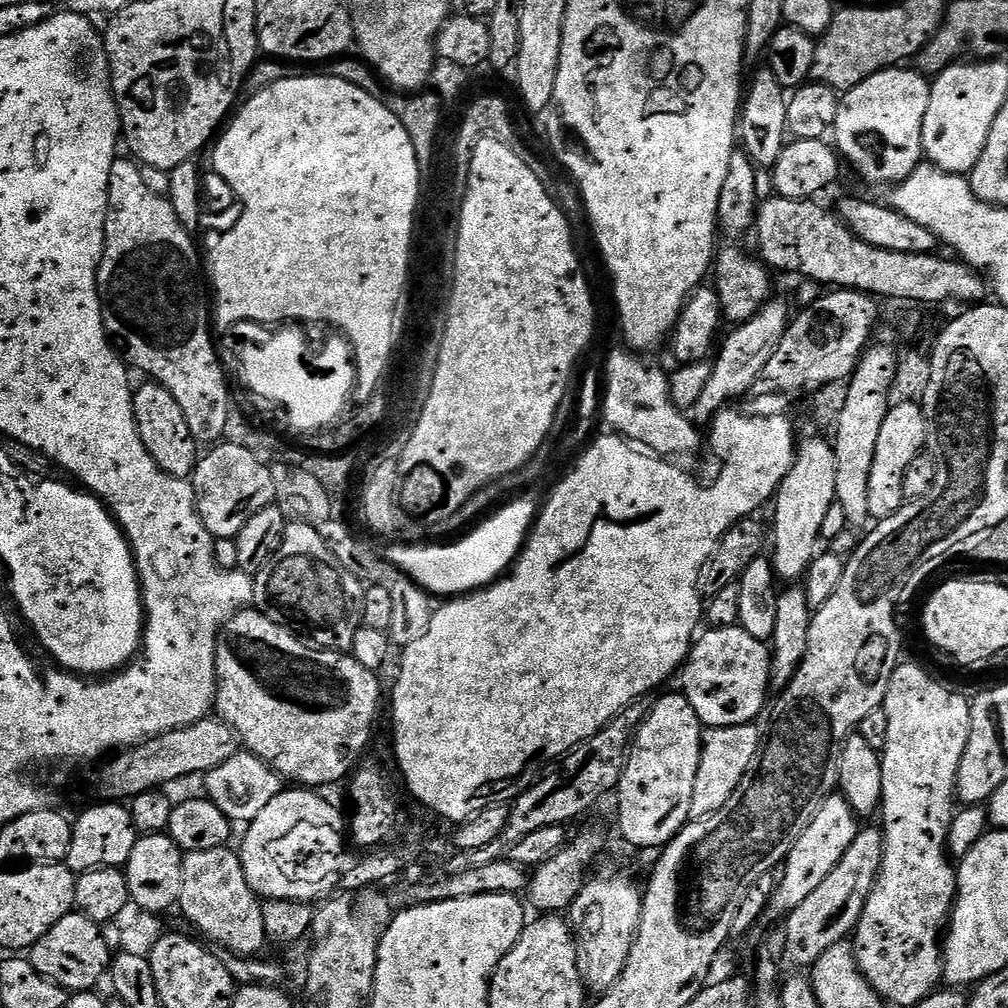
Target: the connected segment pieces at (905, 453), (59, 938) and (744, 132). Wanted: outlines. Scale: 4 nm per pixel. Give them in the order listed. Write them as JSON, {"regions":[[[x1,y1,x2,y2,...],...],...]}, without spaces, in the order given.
{"regions":[[[904,400,901,404,893,403,889,407,886,418,882,418,882,430,878,434,878,446,874,450,874,463,870,465,869,505,873,521,879,522,890,518,906,502,902,494,902,478,906,478,906,470,910,467,910,462,918,458,918,454,925,451,927,446,928,423,923,407,912,400]],[[78,910,63,916,53,928,30,950,34,970,55,984,67,988,69,993,84,994,100,979,105,979,110,968,110,945,104,941,101,925,86,918]],[[761,66,752,76,752,81,747,81,746,91,742,96,742,107,738,113,738,144,747,154,757,169,770,170,782,158,782,150,789,143,790,133,786,122,789,93,774,78,774,70]]]}

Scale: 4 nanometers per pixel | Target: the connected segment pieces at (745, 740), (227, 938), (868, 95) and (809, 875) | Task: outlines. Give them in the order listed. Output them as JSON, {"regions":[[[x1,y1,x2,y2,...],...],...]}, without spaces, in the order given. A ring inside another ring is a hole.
{"regions":[[[753,722,738,726,703,729,698,778,694,778,694,798,690,798,690,817,709,816,722,810,722,806,730,802,730,794,738,790,738,782,746,778,746,770,750,770,750,766,760,755,762,728,758,725,759,723]],[[231,847,185,852,182,862,182,894,178,905,204,935,220,948,228,948,239,956,256,956,266,943,261,897,246,882,242,862]],[[895,66,881,69,873,76,866,78,861,84,845,91,840,98,838,118,834,122,832,132,834,147,845,161,852,163,852,168,864,180,872,184,888,184,895,186,916,168,919,168,924,156,922,146,922,122,926,114,926,106,932,89,929,77,919,71,911,72,908,66]],[[833,794,824,799,818,814,802,830,802,834,796,839,796,847,788,851,788,859,782,865,782,873,779,877,776,893,772,895,771,911,787,914,793,912,818,886,822,886,822,881,826,879,826,874,842,862,842,854,850,850,850,842,860,833,862,824,852,807,844,799,843,795]]]}

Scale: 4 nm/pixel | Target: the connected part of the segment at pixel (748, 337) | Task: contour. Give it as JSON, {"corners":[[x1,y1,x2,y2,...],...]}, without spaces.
{"corners":[[773,298,765,304,762,310,758,310,758,314,754,314,754,318,750,318,745,324,735,325,731,329,732,333,729,336,727,333,723,337,714,356,710,379,703,393,699,395,698,402,694,402,694,406,690,409,693,424,711,425,712,419,721,410,736,402,739,396,746,395,748,391,751,393,755,389,762,370,766,370,766,362,774,358,774,350,778,350,778,342,782,342,789,323,790,311,788,312,787,302]]}

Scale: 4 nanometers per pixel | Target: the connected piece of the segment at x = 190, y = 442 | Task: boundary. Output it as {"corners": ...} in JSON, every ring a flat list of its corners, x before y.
{"corners":[[144,382,132,393,134,418,138,422,138,434,142,438,142,446,150,450,150,458,158,462,158,466,171,476,191,477,198,459,198,442,194,434,190,434,190,426,186,426,186,418,182,414,182,406,174,399,174,394,166,390,166,386,155,382]]}

